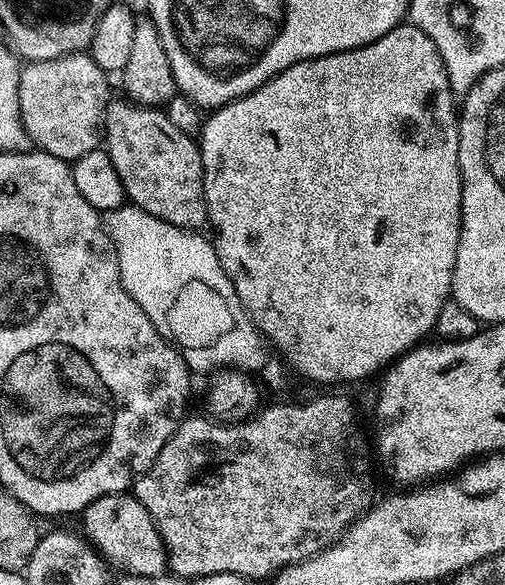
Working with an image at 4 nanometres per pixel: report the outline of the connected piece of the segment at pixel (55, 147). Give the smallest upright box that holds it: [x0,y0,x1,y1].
[19,52,110,163]

